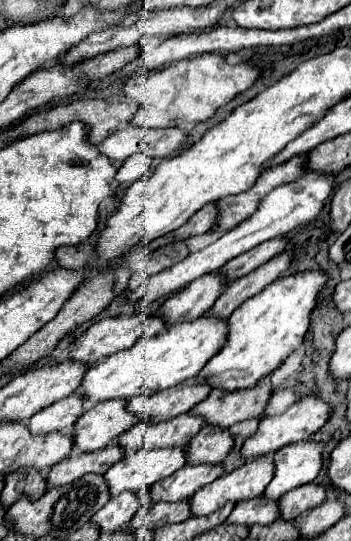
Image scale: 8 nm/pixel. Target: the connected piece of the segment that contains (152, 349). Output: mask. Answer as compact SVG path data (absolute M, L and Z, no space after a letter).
M203 314L197 320L175 324L161 334L149 338L139 338L131 348L121 350L107 360L91 366L83 378L83 396L89 404L103 400L131 400L143 394L155 394L163 388L171 388L179 382L195 378L201 368L225 346L227 338L227 320Z

